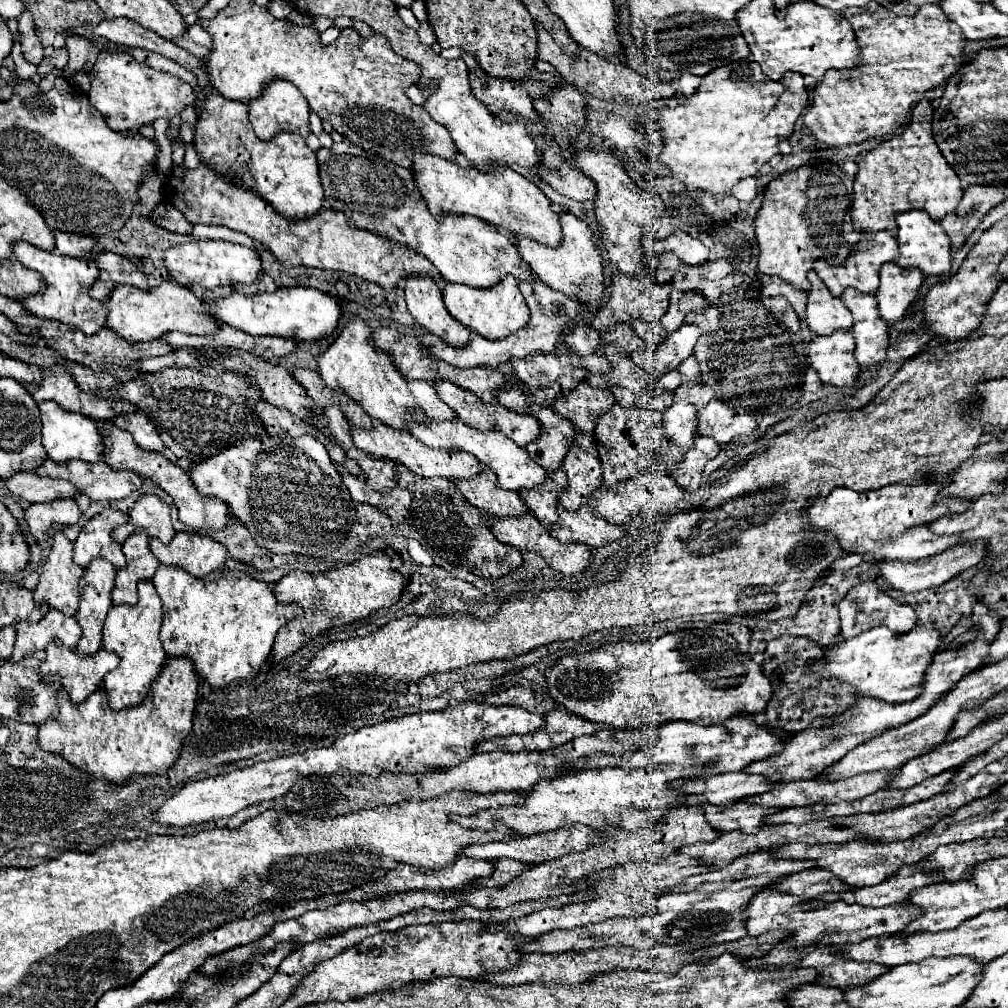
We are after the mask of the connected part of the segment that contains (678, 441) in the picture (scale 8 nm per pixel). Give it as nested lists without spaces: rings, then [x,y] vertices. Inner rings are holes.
[[[675,401],[663,413],[665,437],[683,451],[693,447],[693,439],[695,439],[693,435],[697,429],[695,413],[697,413],[695,405],[687,403],[687,401]]]

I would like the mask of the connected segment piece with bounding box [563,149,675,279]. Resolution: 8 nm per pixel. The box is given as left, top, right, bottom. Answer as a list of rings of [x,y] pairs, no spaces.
[[[575,149],[563,155],[573,167],[583,169],[583,173],[595,181],[597,197],[593,201],[593,209],[595,209],[599,231],[601,231],[601,243],[609,259],[619,267],[619,271],[623,271],[629,277],[637,277],[637,279],[649,277],[649,269],[643,263],[645,249],[643,249],[641,239],[647,235],[653,235],[655,239],[663,239],[675,229],[671,225],[671,217],[661,209],[661,199],[655,193],[637,187],[625,173],[623,163],[611,153],[593,151],[593,149]]]

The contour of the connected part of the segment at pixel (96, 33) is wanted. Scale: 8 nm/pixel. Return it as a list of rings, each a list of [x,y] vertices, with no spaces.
[[[123,17],[103,19],[95,27],[75,27],[69,31],[73,31],[75,35],[83,35],[87,39],[105,39],[111,43],[119,43],[119,45],[127,45],[127,47],[141,47],[141,49],[165,55],[165,57],[173,59],[175,63],[181,63],[183,67],[193,71],[197,75],[201,87],[209,87],[209,79],[207,79],[207,73],[203,71],[201,59],[197,59],[195,55],[187,53],[185,49],[173,45],[171,41],[155,35],[153,31],[141,27],[139,23],[135,23],[131,19],[123,19]]]

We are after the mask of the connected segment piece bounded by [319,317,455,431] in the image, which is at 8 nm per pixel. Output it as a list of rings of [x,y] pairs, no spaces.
[[[349,319],[341,335],[329,345],[329,349],[319,357],[319,375],[323,377],[325,385],[335,391],[349,393],[371,419],[385,423],[393,429],[405,429],[407,423],[403,413],[407,409],[421,411],[423,417],[431,419],[455,419],[455,411],[451,411],[435,393],[431,383],[411,381],[407,383],[399,371],[395,371],[395,363],[391,363],[391,355],[379,351],[375,343],[371,343],[373,329],[363,319]]]

